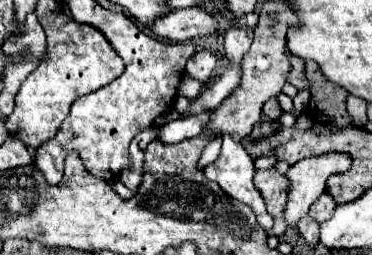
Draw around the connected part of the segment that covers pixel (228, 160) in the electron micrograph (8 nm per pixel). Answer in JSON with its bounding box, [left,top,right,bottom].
[204,135,272,229]

